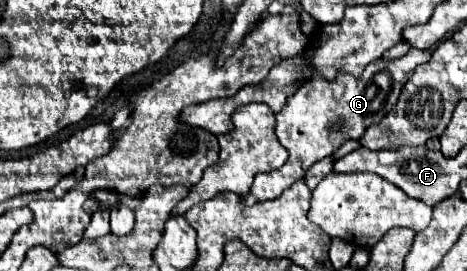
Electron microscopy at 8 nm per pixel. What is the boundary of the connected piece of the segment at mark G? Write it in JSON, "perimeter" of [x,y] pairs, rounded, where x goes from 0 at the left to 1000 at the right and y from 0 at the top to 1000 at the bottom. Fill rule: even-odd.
{"perimeter":[[[878,177],[878,192],[852,221],[814,214],[788,236],[771,288],[758,288],[741,266],[724,266],[719,295],[711,303],[685,273],[664,288],[664,303],[655,303],[630,354],[621,354],[612,369],[612,391],[591,421],[591,502],[621,568],[617,598],[578,642],[552,642],[535,716],[522,723],[527,753],[535,760],[548,753],[552,738],[595,731],[612,694],[621,694],[638,657],[647,657],[655,627],[668,620],[681,590],[715,568],[741,517],[754,509],[767,517],[788,465],[809,458],[848,391],[857,325],[869,310],[869,288],[878,288],[891,244],[916,221],[921,221],[916,185]],[[814,266],[831,266],[835,317],[809,317],[805,280]]]}

